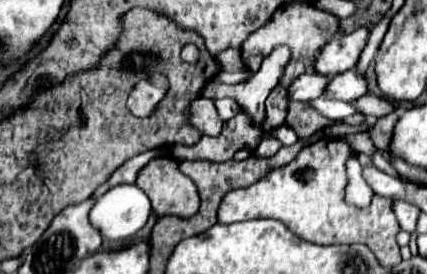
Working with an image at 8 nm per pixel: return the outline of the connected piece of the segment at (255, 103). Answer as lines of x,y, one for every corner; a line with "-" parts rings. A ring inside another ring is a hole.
276,47
264,61
260,71
244,83
224,84
220,81
209,82
203,92
203,96
217,100
232,97
250,115
252,121
258,125
264,121
264,101
270,95
270,91
280,83
282,67
290,61
290,47

